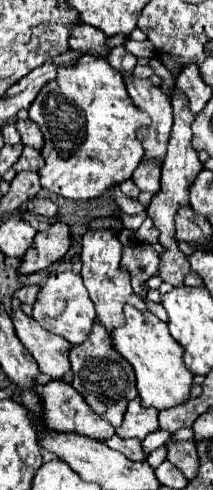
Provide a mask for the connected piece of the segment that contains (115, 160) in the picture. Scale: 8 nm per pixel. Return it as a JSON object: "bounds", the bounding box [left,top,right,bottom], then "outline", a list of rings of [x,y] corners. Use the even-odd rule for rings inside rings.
{"bounds":[28,55,148,197],"outline":[[[82,55],[70,67],[60,65],[56,79],[42,87],[28,113],[40,125],[46,139],[42,149],[46,165],[38,171],[40,183],[62,197],[98,197],[110,185],[130,179],[144,157],[136,131],[146,127],[148,119],[132,107],[122,73],[94,55]]]}

